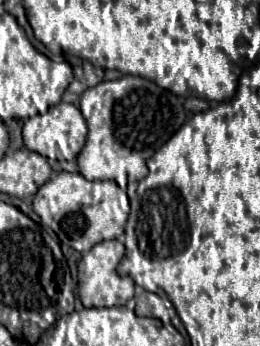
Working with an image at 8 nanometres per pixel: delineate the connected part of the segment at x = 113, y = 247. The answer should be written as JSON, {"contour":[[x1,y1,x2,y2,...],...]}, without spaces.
{"contour":[[102,241,94,245,78,266,78,296,84,307,114,307,127,303,135,294,135,283,128,277,116,273,116,265,124,257,124,245,120,241]]}

